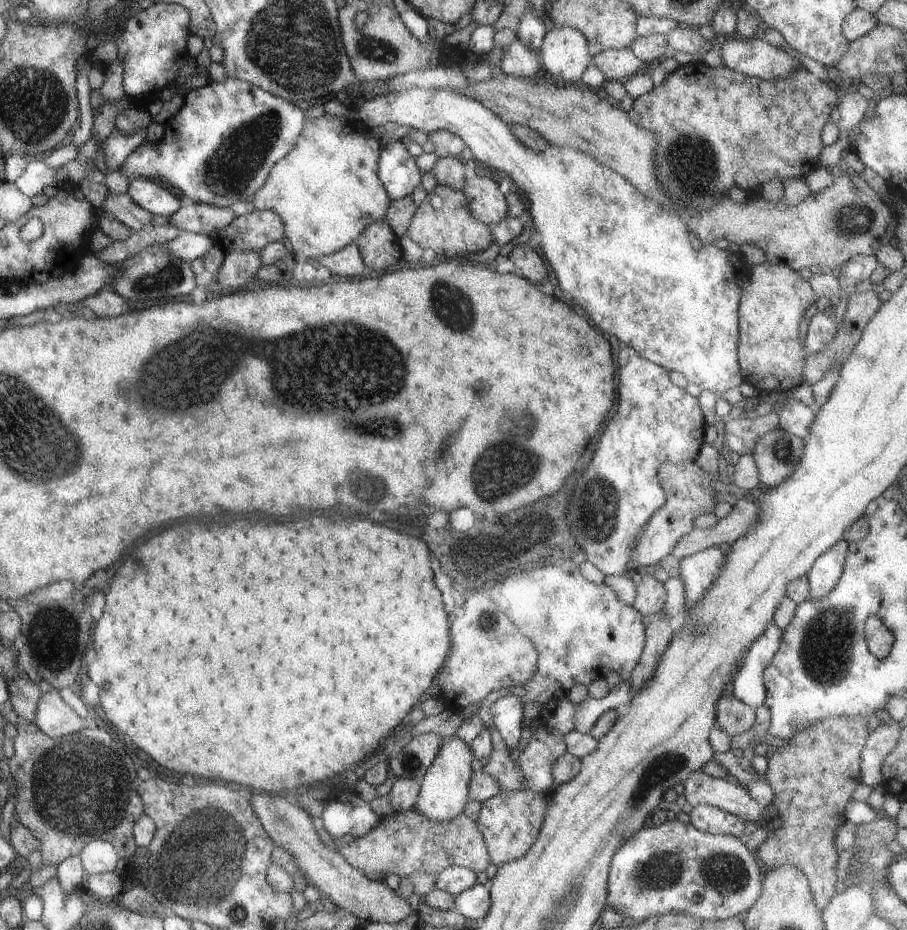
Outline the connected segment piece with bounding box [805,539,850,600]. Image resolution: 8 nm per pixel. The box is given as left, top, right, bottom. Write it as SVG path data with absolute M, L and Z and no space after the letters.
M844 540L833 544L823 555L820 555L805 575L808 587L808 599L823 599L841 577L846 558L846 549L850 545Z

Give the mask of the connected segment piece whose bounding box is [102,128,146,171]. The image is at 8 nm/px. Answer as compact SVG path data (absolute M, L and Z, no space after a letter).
M114 128L105 138L104 144L102 145L105 164L110 170L116 171L126 160L127 156L131 154L136 147L140 146L143 140L146 140L143 131L129 135L121 135Z

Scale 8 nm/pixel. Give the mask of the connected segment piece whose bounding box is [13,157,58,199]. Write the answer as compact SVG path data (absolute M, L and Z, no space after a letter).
M37 157L27 164L25 170L19 174L19 178L13 182L13 186L30 199L40 194L47 186L58 186L55 169L42 162L42 157Z

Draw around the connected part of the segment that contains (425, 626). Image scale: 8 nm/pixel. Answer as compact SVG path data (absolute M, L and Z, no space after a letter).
M309 516L309 518L299 518L293 522L261 522L261 520L247 520L247 518L239 518L239 520L229 520L225 524L213 522L209 528L203 524L197 524L195 520L189 522L181 522L181 524L173 524L169 528L163 528L161 532L157 532L155 536L151 536L149 540L145 540L143 544L135 546L129 556L125 558L125 562L117 568L117 572L113 574L113 578L107 584L107 592L105 592L105 608L101 618L95 622L93 630L91 630L91 646L95 652L95 658L89 666L88 679L99 688L98 703L99 708L103 710L105 718L109 724L113 724L115 730L119 730L121 734L129 736L129 740L133 742L133 746L137 746L143 750L149 758L152 758L159 766L167 768L173 772L185 775L191 774L196 778L214 778L217 780L235 782L244 788L250 788L255 792L264 791L265 793L274 793L281 791L283 795L287 795L289 790L294 787L299 787L303 784L311 784L318 780L324 780L339 774L345 770L349 764L353 766L353 762L366 764L369 760L381 755L386 747L385 742L381 742L383 734L388 734L392 737L398 728L407 720L407 716L412 708L420 700L425 690L429 688L431 681L435 678L435 674L443 665L450 648L450 632L449 624L447 624L447 614L443 612L443 604L439 600L439 590L433 586L431 580L431 568L429 568L429 550L427 546L407 534L399 534L395 530L389 530L387 526L363 520L363 518L339 518L339 520L329 520L327 516Z

